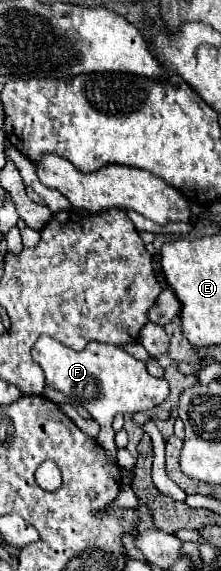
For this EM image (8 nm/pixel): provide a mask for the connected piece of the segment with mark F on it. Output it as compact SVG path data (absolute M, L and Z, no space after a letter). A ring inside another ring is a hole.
M41 336L35 342L31 356L43 368L47 384L79 400L99 422L100 432L96 442L104 449L109 461L115 464L118 448L114 441L115 432L111 428L113 416L127 412L147 412L169 396L169 384L165 378L153 378L141 360L135 360L129 352L117 346L89 342L85 350L75 352L51 336Z

